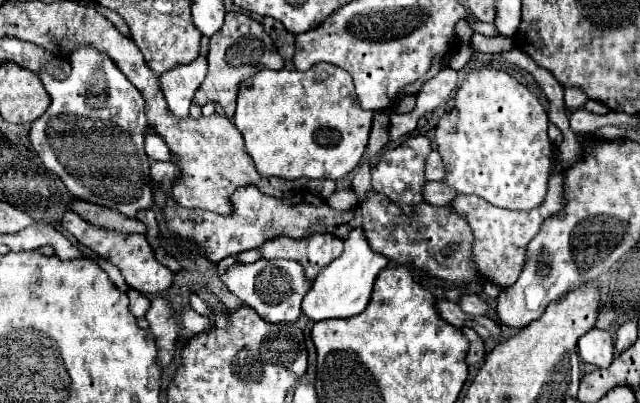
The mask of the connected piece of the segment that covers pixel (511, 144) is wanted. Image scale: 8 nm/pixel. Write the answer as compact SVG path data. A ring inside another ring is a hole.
M482 66L468 72L458 92L454 94L454 102L454 108L438 120L438 126L434 130L434 148L440 152L446 166L446 176L442 182L454 188L458 194L476 194L498 208L538 208L544 202L548 190L548 176L554 154L554 144L550 144L546 132L548 116L540 100L510 74L492 66Z

